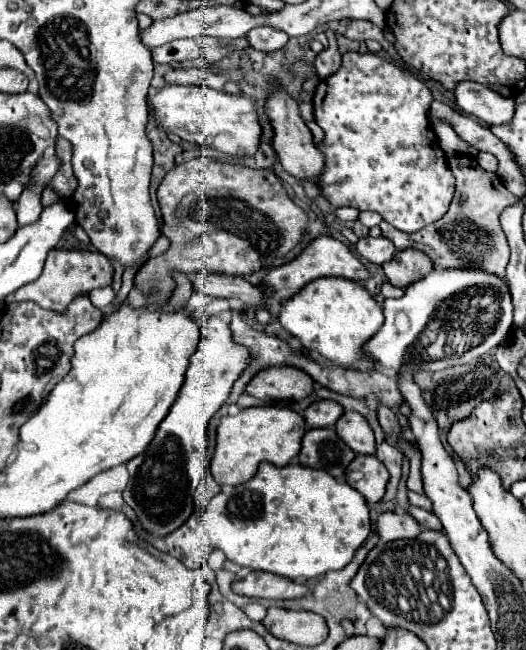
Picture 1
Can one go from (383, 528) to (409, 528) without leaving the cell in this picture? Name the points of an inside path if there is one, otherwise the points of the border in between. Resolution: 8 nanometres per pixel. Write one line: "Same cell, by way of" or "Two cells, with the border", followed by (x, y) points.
Same cell, by way of (408, 532)

